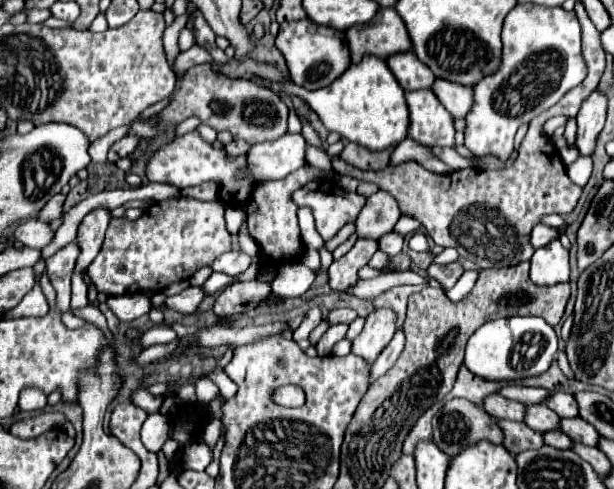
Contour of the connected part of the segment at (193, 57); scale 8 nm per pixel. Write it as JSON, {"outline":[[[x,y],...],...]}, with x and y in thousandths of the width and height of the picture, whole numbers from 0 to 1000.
{"outline":[[[316,92],[313,100],[290,108],[290,117],[283,121],[280,137],[283,137],[283,145],[287,145],[287,149],[296,149],[296,145],[303,145],[303,141],[309,141],[309,137],[316,137],[316,133],[336,129],[336,125],[339,125],[339,129],[345,129],[345,117],[342,117],[329,96]]]}

